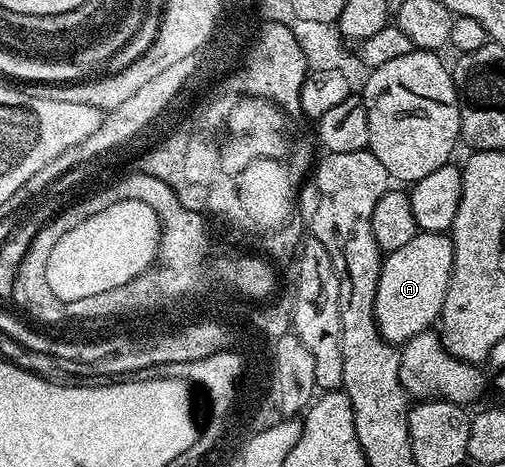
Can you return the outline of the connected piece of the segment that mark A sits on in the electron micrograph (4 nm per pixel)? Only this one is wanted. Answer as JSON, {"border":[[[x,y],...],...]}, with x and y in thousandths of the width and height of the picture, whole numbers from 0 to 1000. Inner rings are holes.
{"border":[[[840,495],[820,503],[816,516],[808,516],[808,525],[792,525],[792,533],[770,540],[758,552],[741,630],[741,698],[749,702],[749,715],[762,732],[774,739],[802,739],[820,717],[834,715],[848,692],[857,694],[865,685],[891,608],[897,557],[899,527],[889,501],[863,495]]]}

